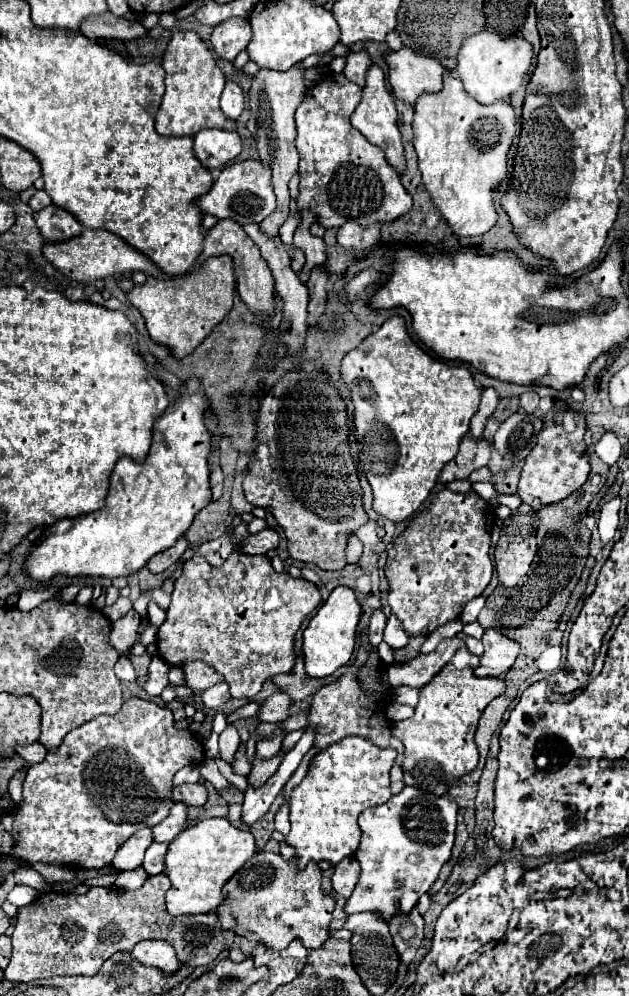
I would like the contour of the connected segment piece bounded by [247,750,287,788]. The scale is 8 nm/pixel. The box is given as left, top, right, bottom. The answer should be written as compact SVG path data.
M279 750L275 756L271 756L267 760L263 760L257 754L253 754L253 768L251 768L249 776L247 776L249 784L253 788L261 788L277 772L277 768L279 768L279 764L281 764L285 754L287 754L287 750Z

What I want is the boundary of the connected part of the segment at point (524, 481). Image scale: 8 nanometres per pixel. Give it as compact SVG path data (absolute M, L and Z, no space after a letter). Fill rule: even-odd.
M555 406L553 412L549 412L543 418L543 428L537 434L537 444L533 446L531 454L525 458L521 480L519 480L519 496L523 502L527 502L533 508L539 506L549 506L565 500L573 492L577 492L589 478L591 466L589 466L589 452L587 452L587 442L585 442L585 416L575 412L577 422L581 422L573 432L565 432L557 422L555 414L559 408Z

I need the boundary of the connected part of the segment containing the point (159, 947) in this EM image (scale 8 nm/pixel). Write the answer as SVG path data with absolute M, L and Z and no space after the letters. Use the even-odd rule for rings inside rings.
M141 940L139 944L135 944L131 954L141 964L155 966L165 974L175 974L177 970L183 968L183 962L179 962L173 946L165 940Z

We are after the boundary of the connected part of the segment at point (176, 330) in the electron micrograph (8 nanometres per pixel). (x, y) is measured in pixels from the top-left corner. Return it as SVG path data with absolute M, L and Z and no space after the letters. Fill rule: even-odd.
M229 256L207 258L197 270L179 278L149 276L143 286L133 286L125 296L145 318L147 332L155 344L167 346L173 358L191 354L233 306L235 270Z

